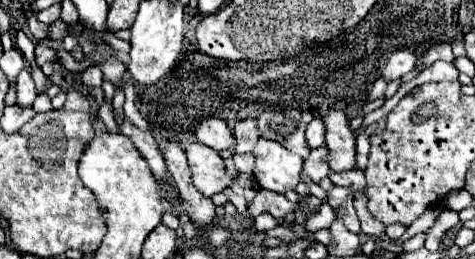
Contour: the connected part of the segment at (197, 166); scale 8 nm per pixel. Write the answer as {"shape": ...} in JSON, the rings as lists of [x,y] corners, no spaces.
{"shape":[[[194,142],[188,146],[186,156],[192,170],[192,182],[204,196],[210,198],[232,184],[232,178],[224,170],[224,160],[216,150]]]}

